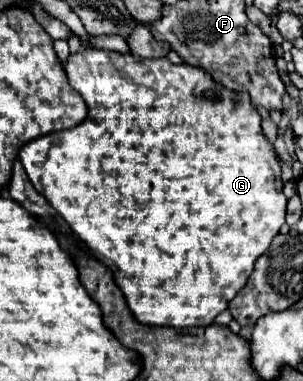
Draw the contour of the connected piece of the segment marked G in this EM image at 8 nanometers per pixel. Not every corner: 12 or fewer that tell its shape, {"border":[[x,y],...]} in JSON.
{"border":[[88,49],[20,149],[134,317],[210,325],[284,225],[246,95]]}

